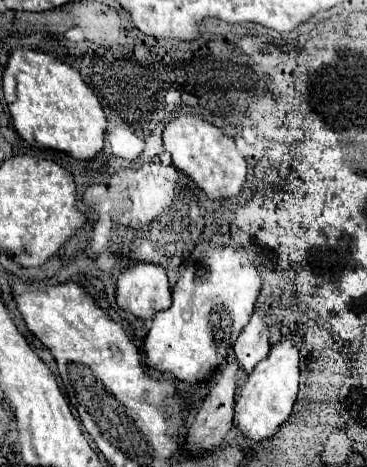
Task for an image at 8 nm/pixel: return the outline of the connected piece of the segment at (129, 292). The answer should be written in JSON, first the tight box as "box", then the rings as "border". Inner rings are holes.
{"box":[117,262,171,320],"border":[[[137,262],[117,278],[117,306],[141,320],[153,318],[171,306],[171,288],[167,270],[155,264]]]}

